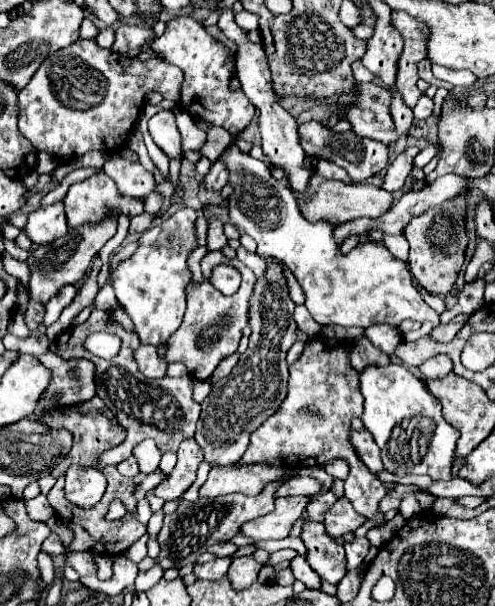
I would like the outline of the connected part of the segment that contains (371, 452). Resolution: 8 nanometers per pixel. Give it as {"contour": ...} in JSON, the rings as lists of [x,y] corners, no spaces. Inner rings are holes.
{"contour":[[[352,430],[352,444],[354,444],[360,460],[362,460],[374,474],[378,474],[378,472],[384,470],[378,444],[374,442],[374,438],[372,438],[372,434],[370,434],[368,430],[364,430],[364,432]]]}

